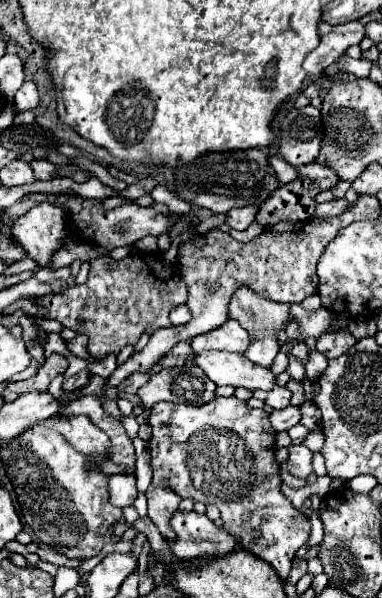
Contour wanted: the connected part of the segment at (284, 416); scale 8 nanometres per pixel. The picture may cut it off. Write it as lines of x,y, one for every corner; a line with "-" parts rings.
287,406
285,410
273,410
271,412
271,426
275,432
289,430
301,420
301,412
297,406

